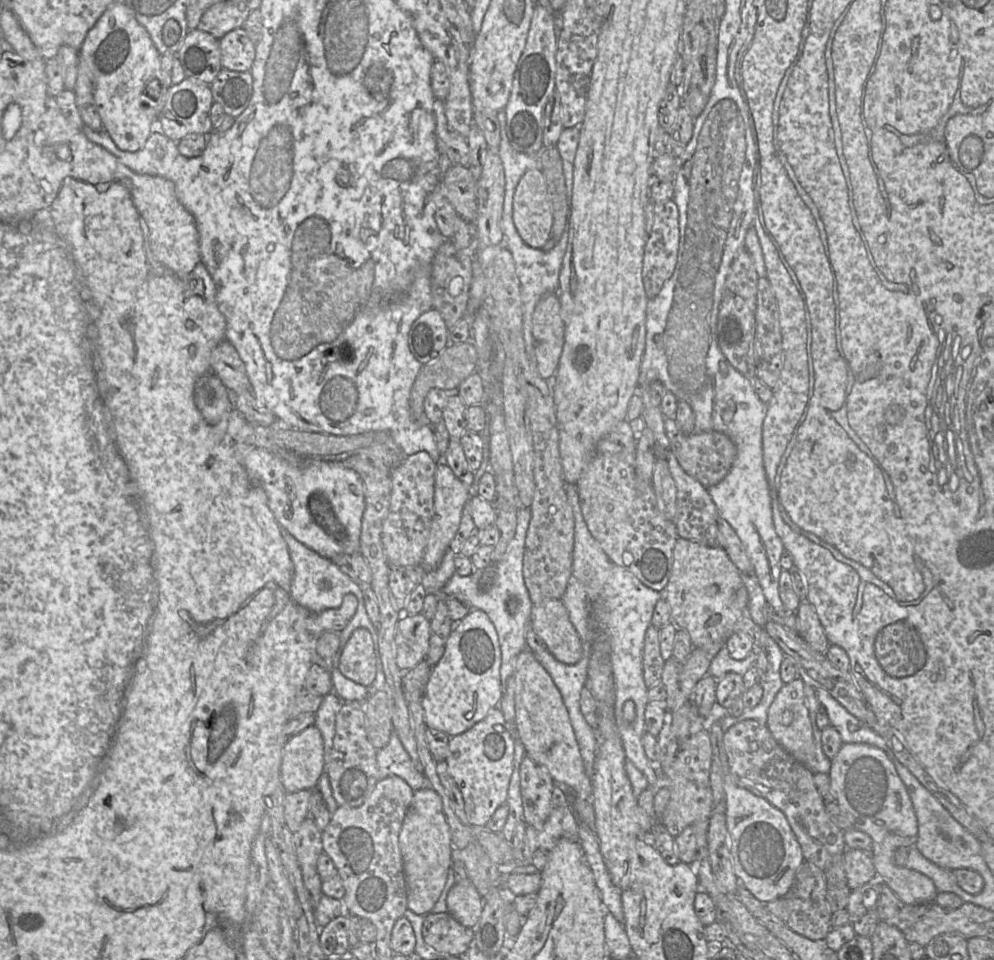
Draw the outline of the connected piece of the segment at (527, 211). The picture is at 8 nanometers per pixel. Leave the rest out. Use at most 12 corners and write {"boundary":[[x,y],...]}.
{"boundary":[[539,169],[523,174],[513,195],[514,226],[541,249],[553,226]]}

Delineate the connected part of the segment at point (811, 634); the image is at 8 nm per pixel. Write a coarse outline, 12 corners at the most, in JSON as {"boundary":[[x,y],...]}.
{"boundary":[[801,601],[795,615],[797,634],[815,651],[831,644],[815,607]]}

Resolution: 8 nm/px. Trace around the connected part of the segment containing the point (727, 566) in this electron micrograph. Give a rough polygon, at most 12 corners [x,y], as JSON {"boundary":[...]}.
{"boundary":[[678,538],[661,595],[694,648],[725,643],[747,610],[720,547]]}

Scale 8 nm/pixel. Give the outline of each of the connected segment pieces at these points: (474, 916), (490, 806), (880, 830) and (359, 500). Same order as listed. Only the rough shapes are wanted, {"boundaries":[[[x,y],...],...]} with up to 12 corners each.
{"boundaries":[[[467,878],[450,889],[447,908],[472,928],[483,897]],[[499,708],[450,736],[468,822],[507,801],[514,741]],[[843,744],[830,793],[871,837],[878,879],[906,904],[933,902],[929,877],[893,863],[918,822],[893,762]],[[243,458],[279,525],[322,557],[359,552],[364,484],[338,459]]]}

